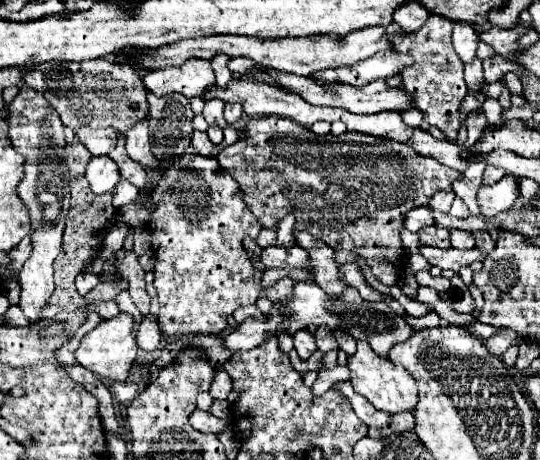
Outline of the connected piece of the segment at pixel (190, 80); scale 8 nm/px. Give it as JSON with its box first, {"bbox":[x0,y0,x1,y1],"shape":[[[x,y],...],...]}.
{"bbox":[140,59,214,97],"shape":[[[190,59],[182,67],[164,67],[158,71],[146,71],[140,75],[148,91],[154,95],[166,95],[166,93],[182,93],[186,97],[198,97],[206,87],[212,87],[214,71],[210,67],[210,61],[204,59]]]}

